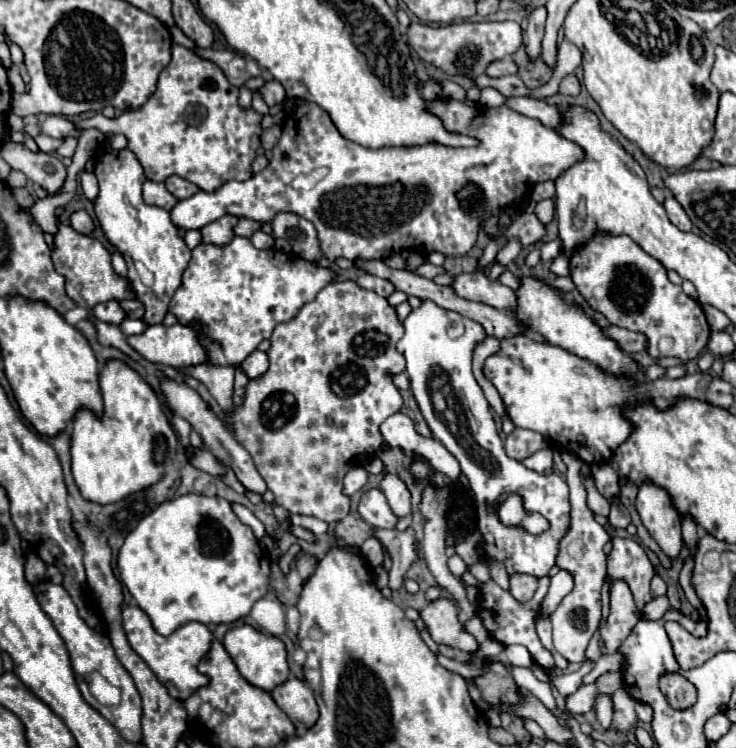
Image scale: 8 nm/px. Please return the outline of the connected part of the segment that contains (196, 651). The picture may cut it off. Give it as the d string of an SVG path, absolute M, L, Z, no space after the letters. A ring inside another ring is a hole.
M125 607L123 609L123 629L127 633L129 645L151 667L151 671L155 673L159 683L163 683L167 687L171 697L175 697L179 701L185 701L187 697L193 695L193 691L207 685L207 677L197 671L197 663L209 651L213 635L203 623L189 621L189 623L181 625L169 637L163 637L153 629L153 625L151 625L149 617L145 615L145 611L141 611L139 607Z

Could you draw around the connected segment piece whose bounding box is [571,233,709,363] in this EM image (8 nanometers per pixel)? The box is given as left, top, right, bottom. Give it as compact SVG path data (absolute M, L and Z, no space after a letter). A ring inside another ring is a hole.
M597 233L591 241L577 247L571 257L571 277L581 291L581 295L589 301L589 305L603 313L613 325L625 327L629 331L641 331L649 339L649 355L651 357L681 357L681 361L689 361L699 355L709 339L709 325L699 301L691 299L683 293L679 285L673 285L667 279L665 267L647 255L631 237L627 235L603 235Z

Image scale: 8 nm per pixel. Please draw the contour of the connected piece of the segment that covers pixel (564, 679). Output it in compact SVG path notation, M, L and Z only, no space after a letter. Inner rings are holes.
M585 661L585 663L583 663L583 669L579 669L577 673L563 673L563 675L559 675L559 677L553 677L551 683L559 689L559 693L561 693L563 697L567 697L567 695L575 693L575 691L581 687L583 675L589 673L591 669L593 669L593 663L591 663L591 661Z

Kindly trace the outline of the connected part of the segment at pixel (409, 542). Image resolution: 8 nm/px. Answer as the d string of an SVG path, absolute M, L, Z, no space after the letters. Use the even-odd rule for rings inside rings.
M375 529L375 537L389 549L393 567L389 571L389 589L397 591L403 587L403 577L411 563L415 561L415 535L411 529L397 531L397 529ZM395 535L395 537L389 537Z

